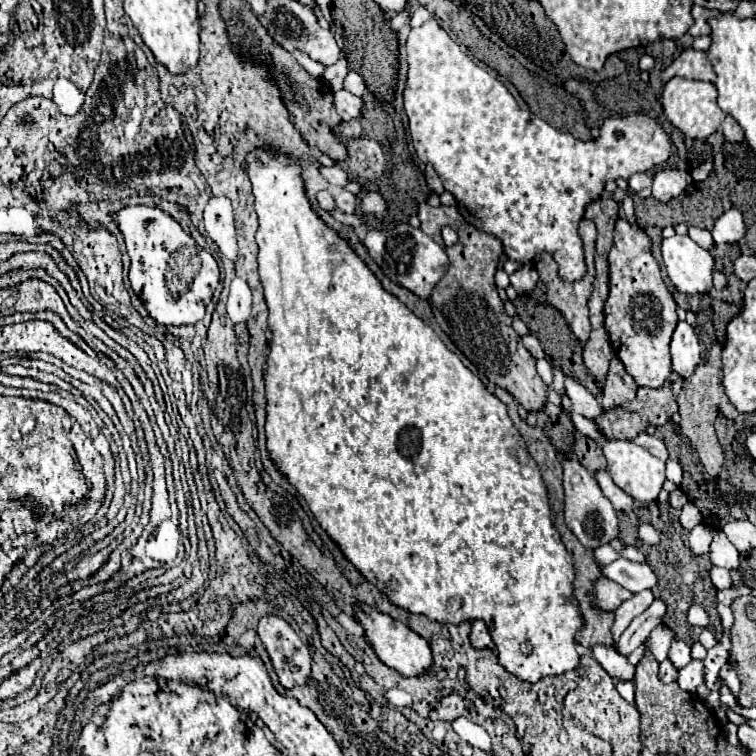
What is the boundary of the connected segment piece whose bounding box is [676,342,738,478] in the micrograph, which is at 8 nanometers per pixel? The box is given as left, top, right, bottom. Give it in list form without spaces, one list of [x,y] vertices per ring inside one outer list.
[[[714,342],[712,348],[708,350],[706,362],[700,364],[700,368],[696,368],[692,376],[684,379],[682,390],[676,397],[679,407],[678,413],[682,416],[680,428],[690,438],[692,446],[696,448],[696,452],[700,456],[700,462],[704,464],[706,472],[710,476],[714,476],[714,478],[720,474],[722,464],[724,464],[724,452],[722,452],[722,448],[718,444],[718,438],[716,438],[716,432],[714,432],[714,420],[718,418],[720,412],[724,412],[724,414],[738,414],[736,408],[728,402],[728,398],[724,394],[724,388],[722,388],[722,362],[720,362],[720,352],[722,352],[720,342]]]

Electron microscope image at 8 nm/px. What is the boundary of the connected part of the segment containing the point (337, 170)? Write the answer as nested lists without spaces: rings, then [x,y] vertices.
[[[332,166],[332,168],[322,168],[322,176],[330,182],[330,184],[334,184],[334,186],[340,186],[340,188],[344,188],[348,182],[350,182],[350,178],[348,178],[348,174],[340,168],[340,166]]]

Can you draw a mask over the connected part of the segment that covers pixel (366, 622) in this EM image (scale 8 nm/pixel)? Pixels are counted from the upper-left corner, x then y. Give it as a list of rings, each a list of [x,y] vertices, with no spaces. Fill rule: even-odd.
[[[360,602],[354,604],[354,616],[362,624],[366,640],[374,648],[376,656],[386,666],[394,668],[402,676],[418,676],[418,674],[424,674],[432,666],[432,652],[430,652],[428,642],[424,638],[420,638],[420,634],[408,630],[408,626],[404,626],[402,622],[396,622],[388,614],[380,614],[380,610],[376,610],[372,606],[360,606]]]

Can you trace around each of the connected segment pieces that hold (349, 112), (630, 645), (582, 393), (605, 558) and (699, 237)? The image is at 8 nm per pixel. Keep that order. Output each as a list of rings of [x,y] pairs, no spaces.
[[[338,90],[338,92],[334,92],[334,106],[336,106],[338,114],[342,116],[342,120],[354,120],[360,116],[360,112],[364,108],[364,100],[354,96],[348,90]]]
[[[656,598],[640,616],[636,616],[630,626],[624,630],[624,634],[618,640],[618,652],[622,656],[628,656],[636,646],[644,644],[644,640],[648,638],[648,634],[662,624],[662,618],[666,614],[666,602]]]
[[[566,376],[564,388],[568,398],[572,400],[572,412],[582,414],[588,420],[594,420],[602,412],[602,406],[598,406],[598,400],[594,398],[594,394],[586,386],[582,386],[576,378]]]
[[[604,544],[594,550],[596,562],[600,565],[608,565],[617,560],[621,553],[614,550],[610,544]]]
[[[688,226],[688,236],[698,244],[698,246],[702,246],[702,248],[706,248],[706,250],[710,250],[710,246],[714,244],[714,240],[712,240],[712,234],[708,232],[708,230],[704,230],[704,228],[696,228],[696,226]]]

